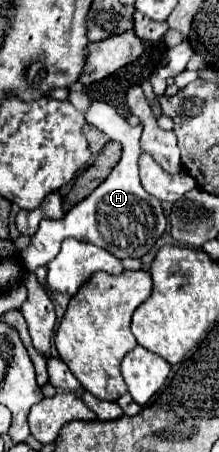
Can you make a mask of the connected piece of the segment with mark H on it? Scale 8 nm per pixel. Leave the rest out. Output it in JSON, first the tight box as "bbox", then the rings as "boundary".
{"bbox":[20,100,166,272],"boundary":[[[94,100],[90,110],[86,112],[86,122],[100,128],[110,140],[118,140],[122,144],[122,158],[110,176],[82,202],[78,202],[64,218],[60,220],[42,220],[38,232],[32,236],[32,244],[20,252],[20,262],[28,272],[34,272],[38,266],[46,266],[60,250],[64,238],[76,238],[82,242],[96,244],[106,248],[116,258],[142,258],[154,242],[166,230],[166,216],[158,202],[158,198],[146,194],[138,178],[138,154],[140,154],[140,134],[142,124],[130,126],[110,104]]]}

